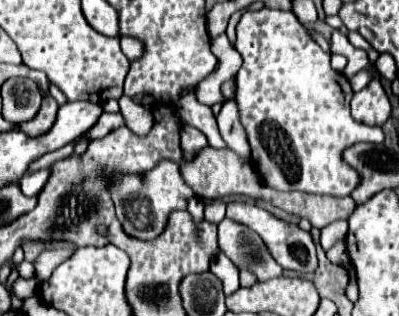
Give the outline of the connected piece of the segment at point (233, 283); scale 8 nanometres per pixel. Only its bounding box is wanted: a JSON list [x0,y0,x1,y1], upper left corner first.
[211,253,239,295]

